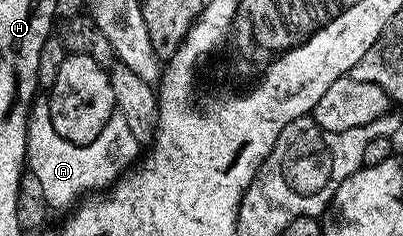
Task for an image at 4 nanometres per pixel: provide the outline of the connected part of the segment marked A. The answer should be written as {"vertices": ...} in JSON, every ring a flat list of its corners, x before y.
{"vertices":[[43,93,36,94,29,108,26,137,27,169,35,175,39,187,42,188,46,206,67,207,81,193,103,189,113,181,118,182,129,171,127,169,131,163,138,160,141,144,132,134,125,115,118,109,114,110,108,123,91,144,79,146,58,135,50,121,49,111,48,96]]}

